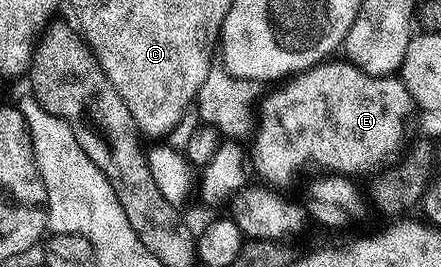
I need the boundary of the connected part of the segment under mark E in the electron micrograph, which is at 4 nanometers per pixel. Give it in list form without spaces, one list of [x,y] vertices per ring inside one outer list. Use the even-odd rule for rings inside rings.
[[[325,60],[319,66],[295,75],[283,83],[285,86],[282,90],[267,93],[259,103],[260,127],[256,130],[252,146],[250,144],[250,162],[262,177],[272,181],[269,183],[273,187],[284,188],[291,180],[292,173],[308,161],[325,166],[325,171],[345,176],[357,176],[363,170],[375,171],[384,158],[384,146],[400,142],[404,138],[404,121],[407,120],[408,113],[409,118],[413,113],[414,103],[399,77],[374,76],[362,72],[353,62],[332,61],[336,60]]]

